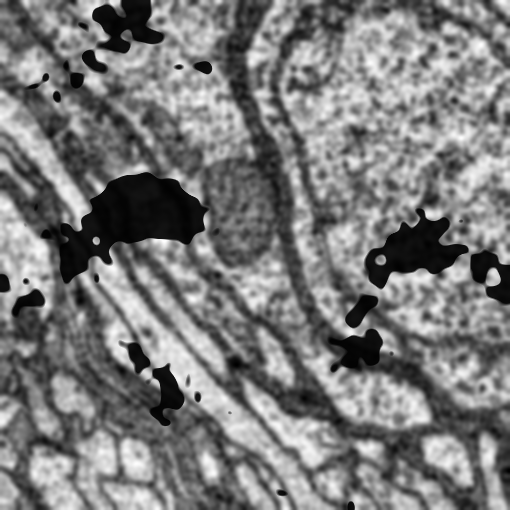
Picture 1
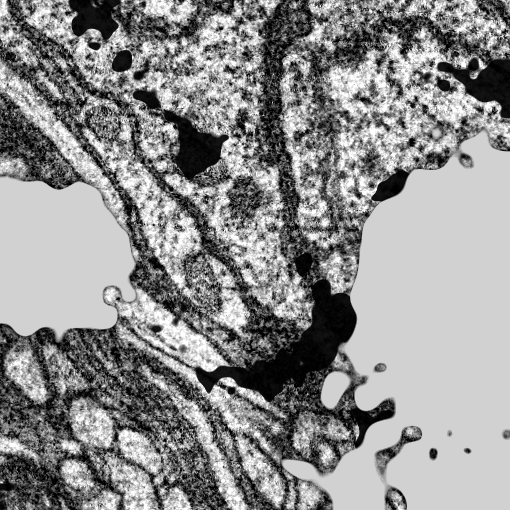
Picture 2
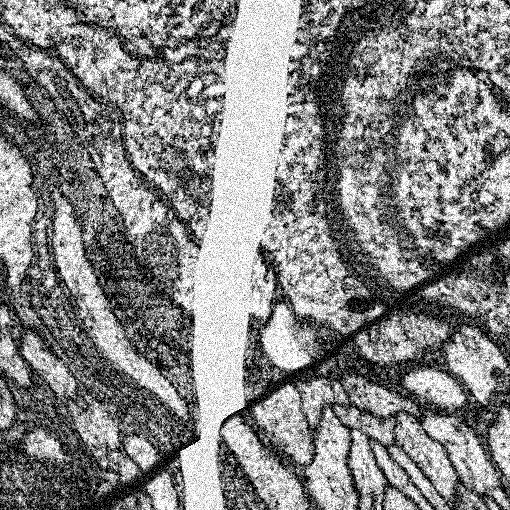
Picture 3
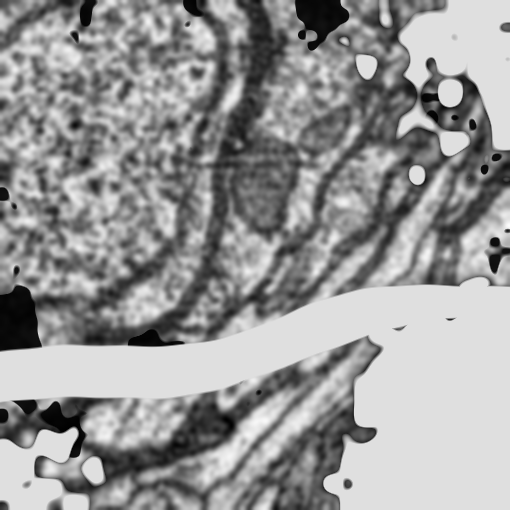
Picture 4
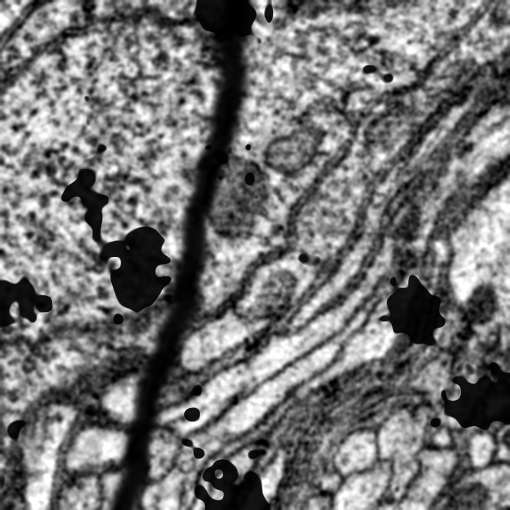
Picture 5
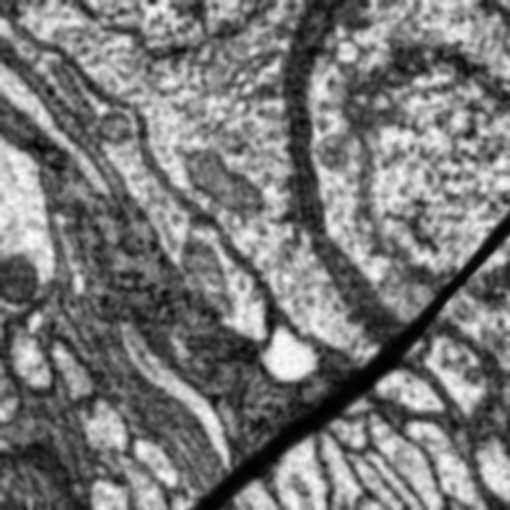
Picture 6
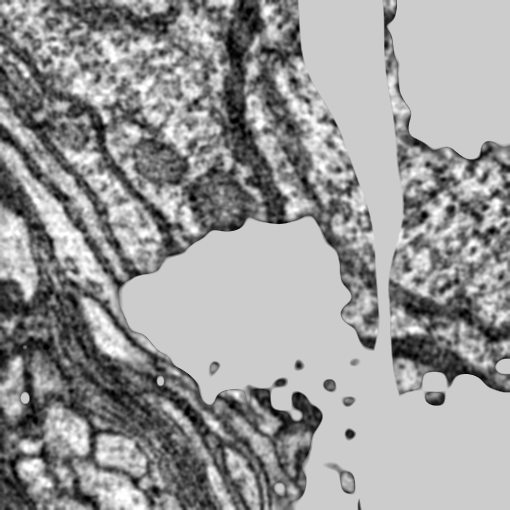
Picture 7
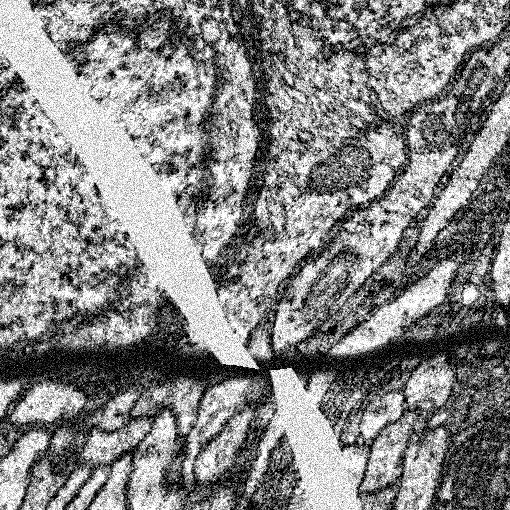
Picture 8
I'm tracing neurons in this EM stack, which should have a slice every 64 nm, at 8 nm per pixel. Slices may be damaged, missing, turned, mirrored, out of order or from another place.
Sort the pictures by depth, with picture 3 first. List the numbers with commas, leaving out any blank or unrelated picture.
3, 6, 8, 2, 7, 5, 4, 1

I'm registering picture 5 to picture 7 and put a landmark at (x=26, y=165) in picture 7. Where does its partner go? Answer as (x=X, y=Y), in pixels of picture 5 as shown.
(x=439, y=159)

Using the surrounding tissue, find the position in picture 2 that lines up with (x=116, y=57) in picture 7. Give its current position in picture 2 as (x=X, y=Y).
(x=144, y=54)

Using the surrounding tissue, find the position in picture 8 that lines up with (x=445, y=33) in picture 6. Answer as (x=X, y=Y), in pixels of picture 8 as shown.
(x=103, y=17)

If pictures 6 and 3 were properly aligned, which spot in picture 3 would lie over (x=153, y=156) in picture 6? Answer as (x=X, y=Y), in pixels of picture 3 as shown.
(x=131, y=155)

